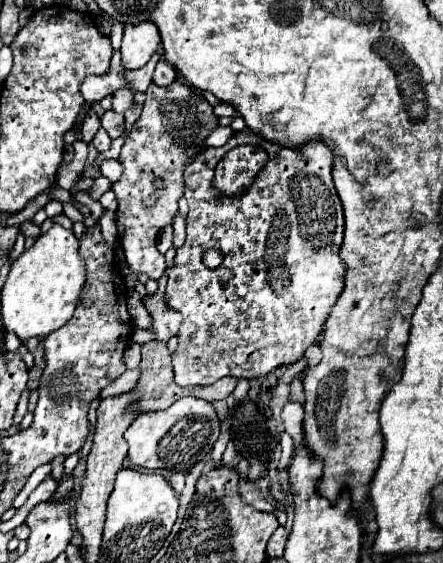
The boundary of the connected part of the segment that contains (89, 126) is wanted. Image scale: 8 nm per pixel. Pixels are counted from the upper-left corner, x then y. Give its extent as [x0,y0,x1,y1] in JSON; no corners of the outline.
[81,109,101,143]

